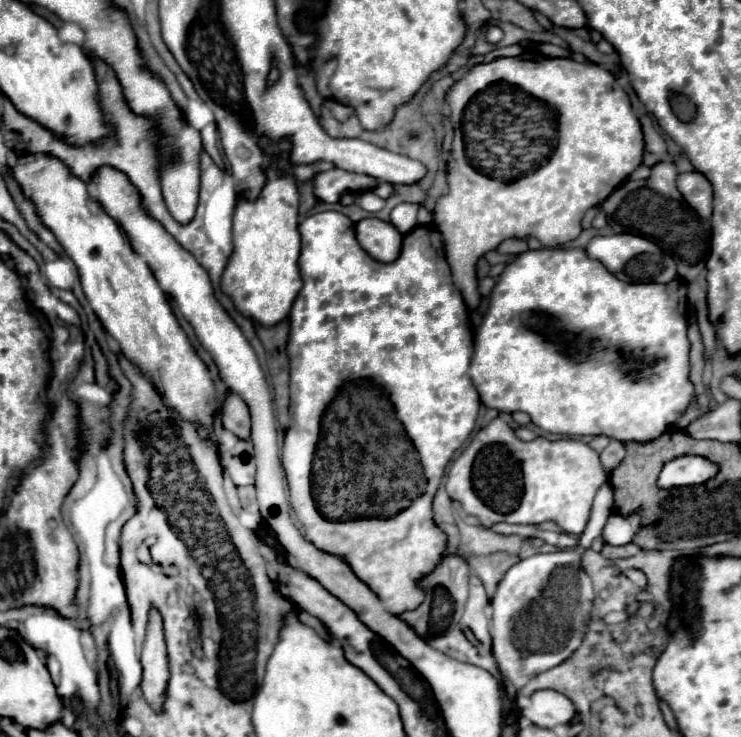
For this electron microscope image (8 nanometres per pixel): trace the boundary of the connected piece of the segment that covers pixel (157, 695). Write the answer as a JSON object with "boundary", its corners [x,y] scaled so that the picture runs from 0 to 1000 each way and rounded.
{"boundary":[[[212,825],[201,828],[201,844],[193,871],[193,925],[190,936],[209,966],[217,966],[217,958],[225,950],[225,928],[228,928],[228,896],[220,858],[220,839]]]}

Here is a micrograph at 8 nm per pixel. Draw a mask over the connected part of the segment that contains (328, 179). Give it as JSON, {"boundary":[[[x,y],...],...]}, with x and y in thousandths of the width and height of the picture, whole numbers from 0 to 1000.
{"boundary":[[[449,227],[437,233],[430,233],[422,242],[422,261],[436,274],[457,274],[457,266],[463,261],[487,261],[506,252],[506,244],[493,236],[466,233],[466,231]]]}

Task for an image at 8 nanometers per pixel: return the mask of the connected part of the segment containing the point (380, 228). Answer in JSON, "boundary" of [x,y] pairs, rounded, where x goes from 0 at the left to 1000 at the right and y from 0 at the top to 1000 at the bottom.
{"boundary":[[[493,296],[479,304],[487,336],[509,355],[530,355],[541,342],[544,318],[525,301],[511,296]]]}

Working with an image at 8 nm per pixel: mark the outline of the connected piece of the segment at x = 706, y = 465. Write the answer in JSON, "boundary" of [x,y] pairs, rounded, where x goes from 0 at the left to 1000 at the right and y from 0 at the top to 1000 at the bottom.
{"boundary":[[[922,619],[895,632],[887,657],[895,662],[927,659],[927,657],[941,659],[965,643],[968,643],[968,632],[960,624],[951,624],[946,619]]]}

